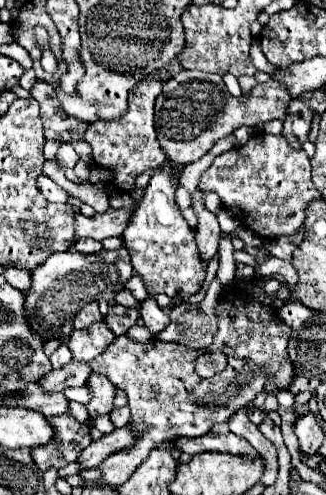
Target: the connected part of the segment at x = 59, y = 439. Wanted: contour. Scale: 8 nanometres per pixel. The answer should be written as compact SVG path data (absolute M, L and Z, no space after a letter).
M72 415L48 417L48 423L54 429L54 439L46 445L32 449L34 463L46 471L48 467L64 467L78 459L78 455L92 443L90 423L80 423Z

